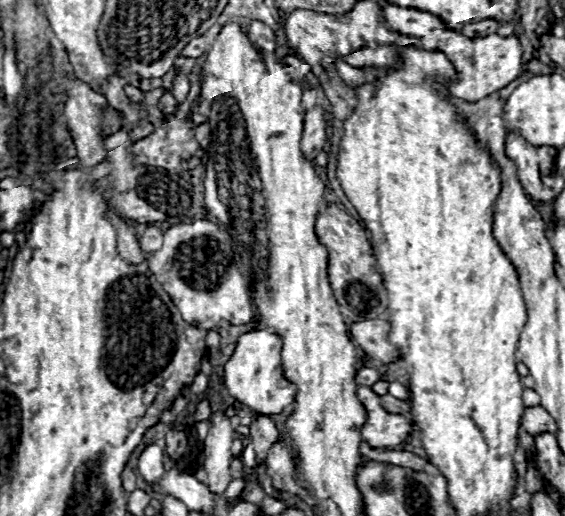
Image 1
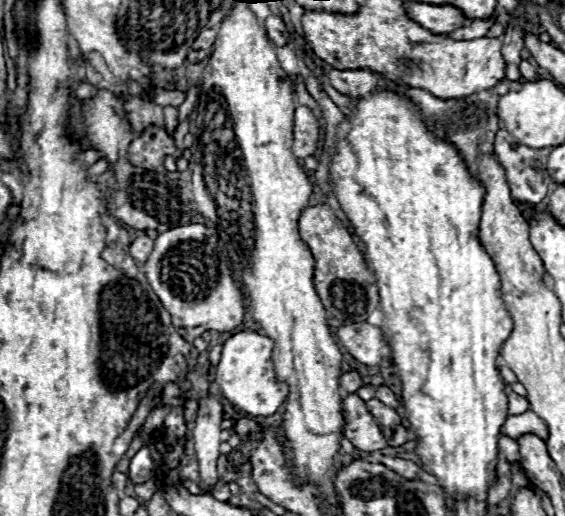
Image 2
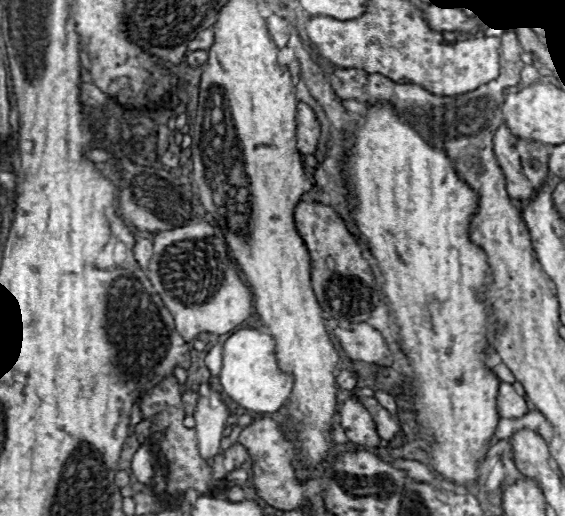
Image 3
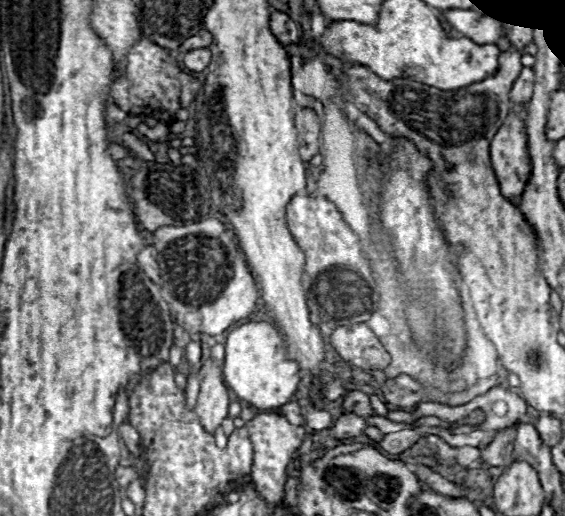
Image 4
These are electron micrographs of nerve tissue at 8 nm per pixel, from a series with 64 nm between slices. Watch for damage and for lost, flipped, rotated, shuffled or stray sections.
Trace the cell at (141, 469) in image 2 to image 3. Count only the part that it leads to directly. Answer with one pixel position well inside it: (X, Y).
(143, 466)

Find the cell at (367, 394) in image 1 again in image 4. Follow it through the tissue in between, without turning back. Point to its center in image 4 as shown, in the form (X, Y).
(350, 426)

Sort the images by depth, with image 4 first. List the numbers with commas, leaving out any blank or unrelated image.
4, 3, 2, 1

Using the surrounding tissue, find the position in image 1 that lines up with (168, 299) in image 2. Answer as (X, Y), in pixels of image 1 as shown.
(180, 294)

